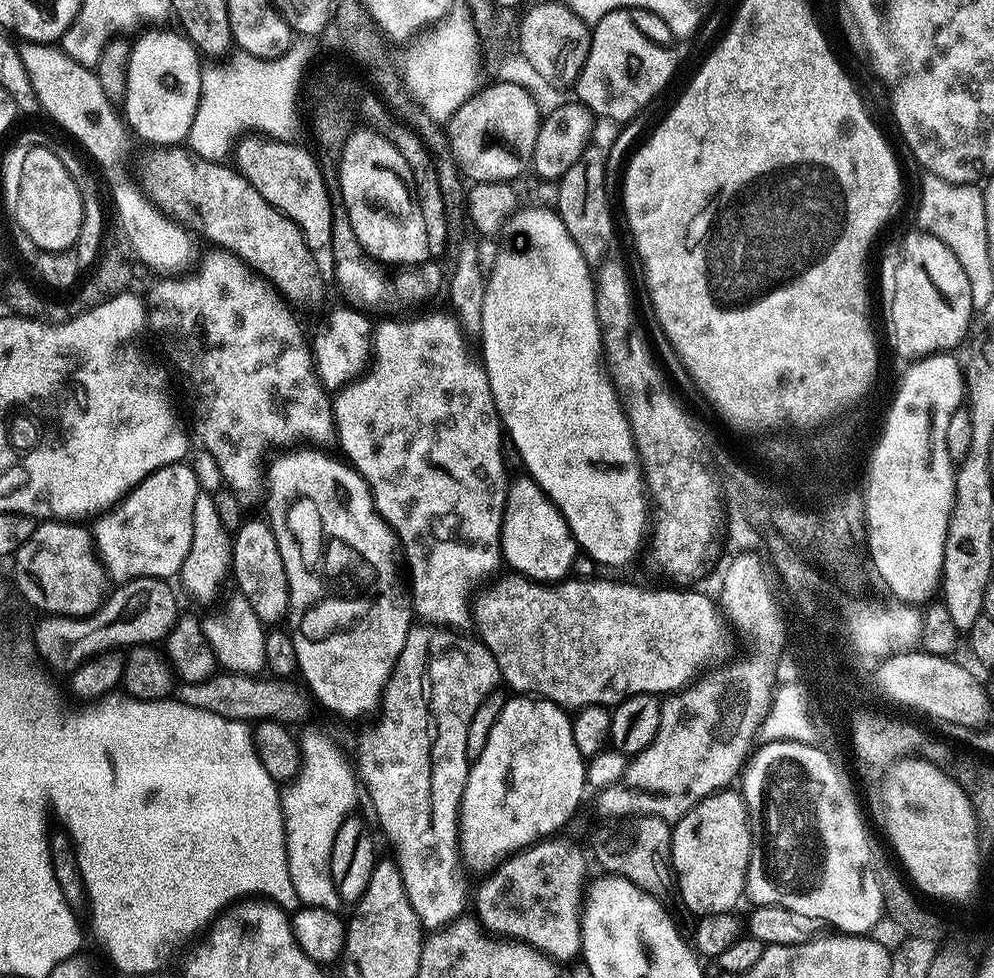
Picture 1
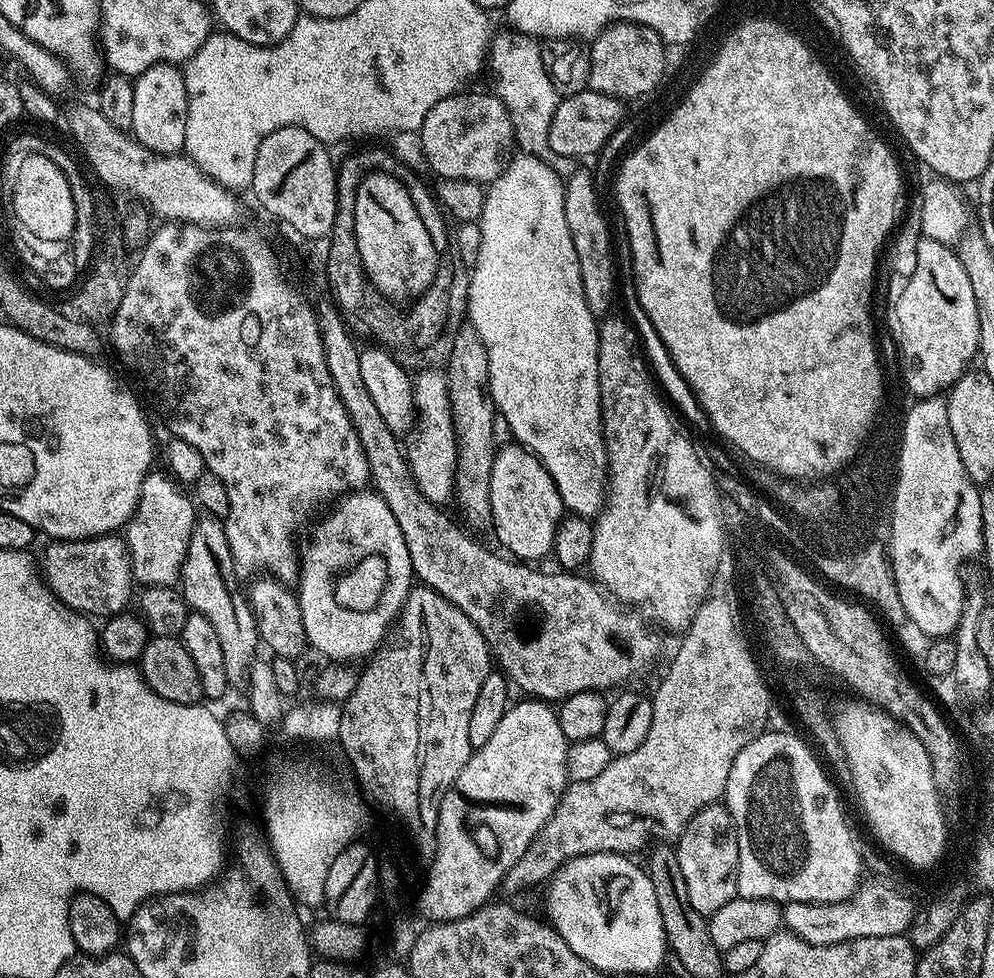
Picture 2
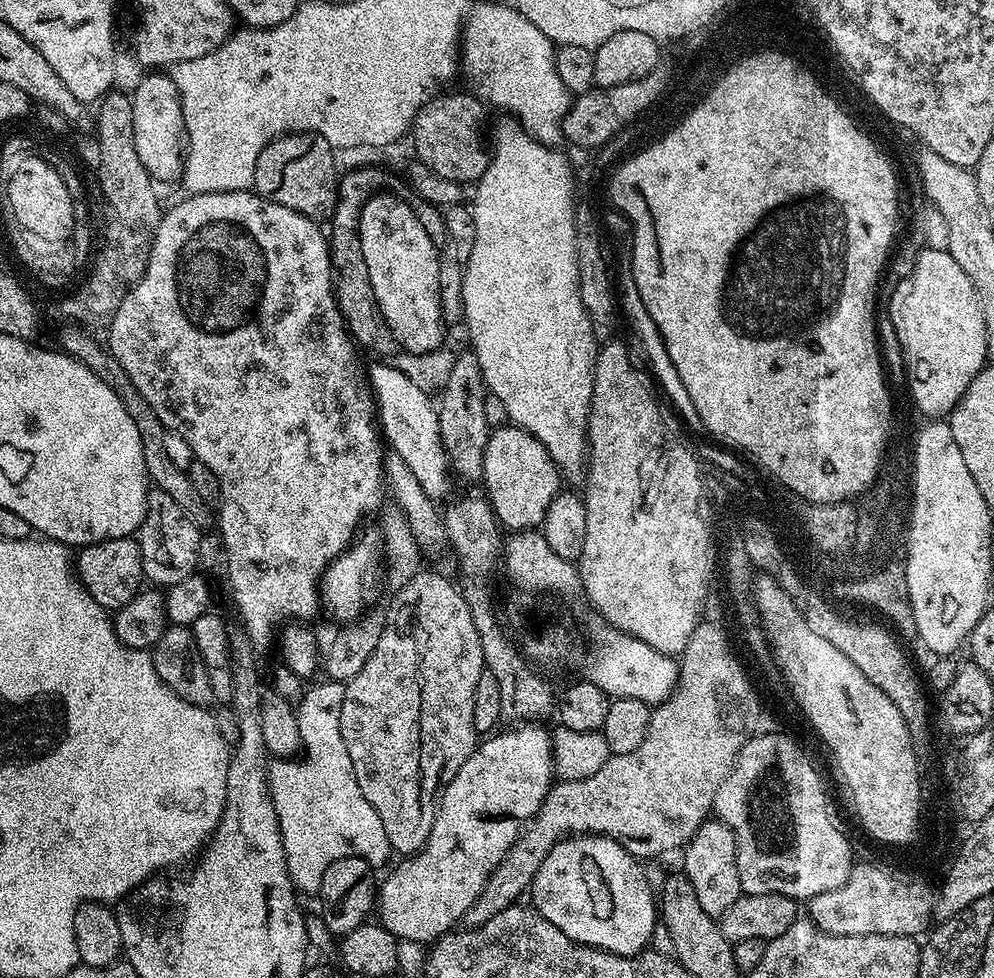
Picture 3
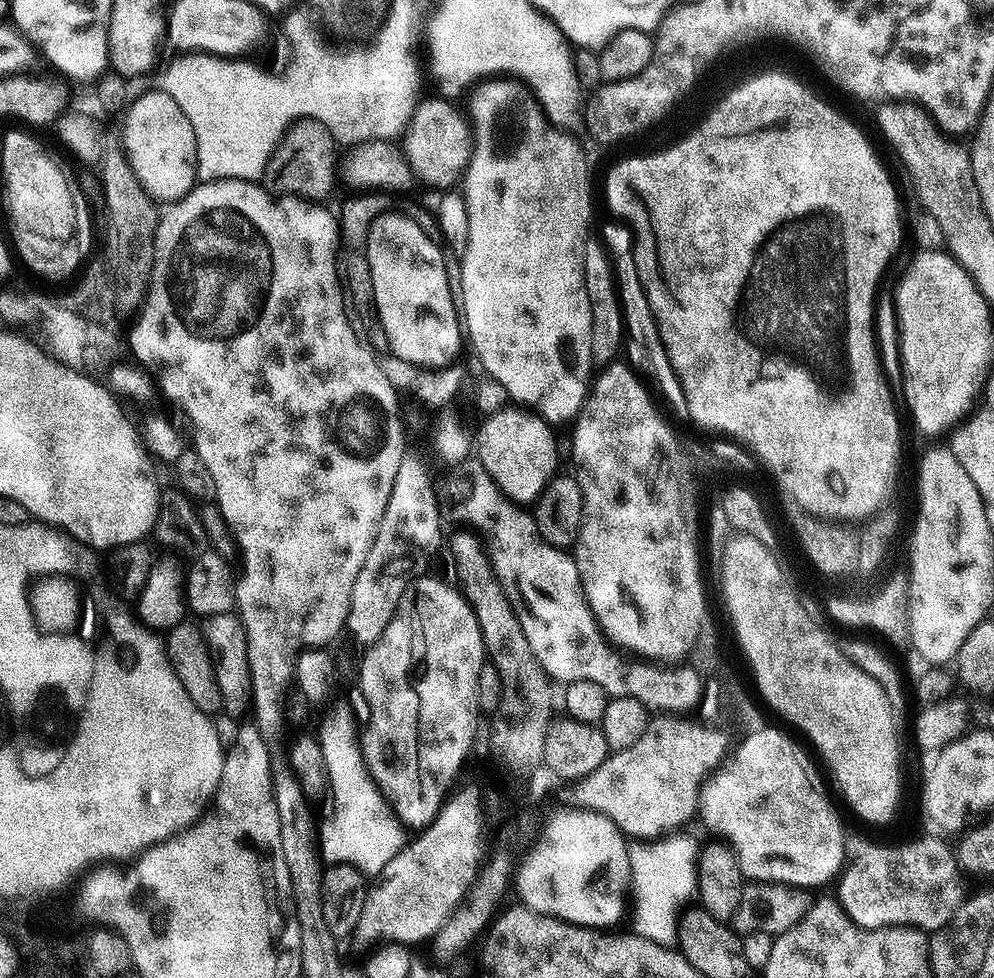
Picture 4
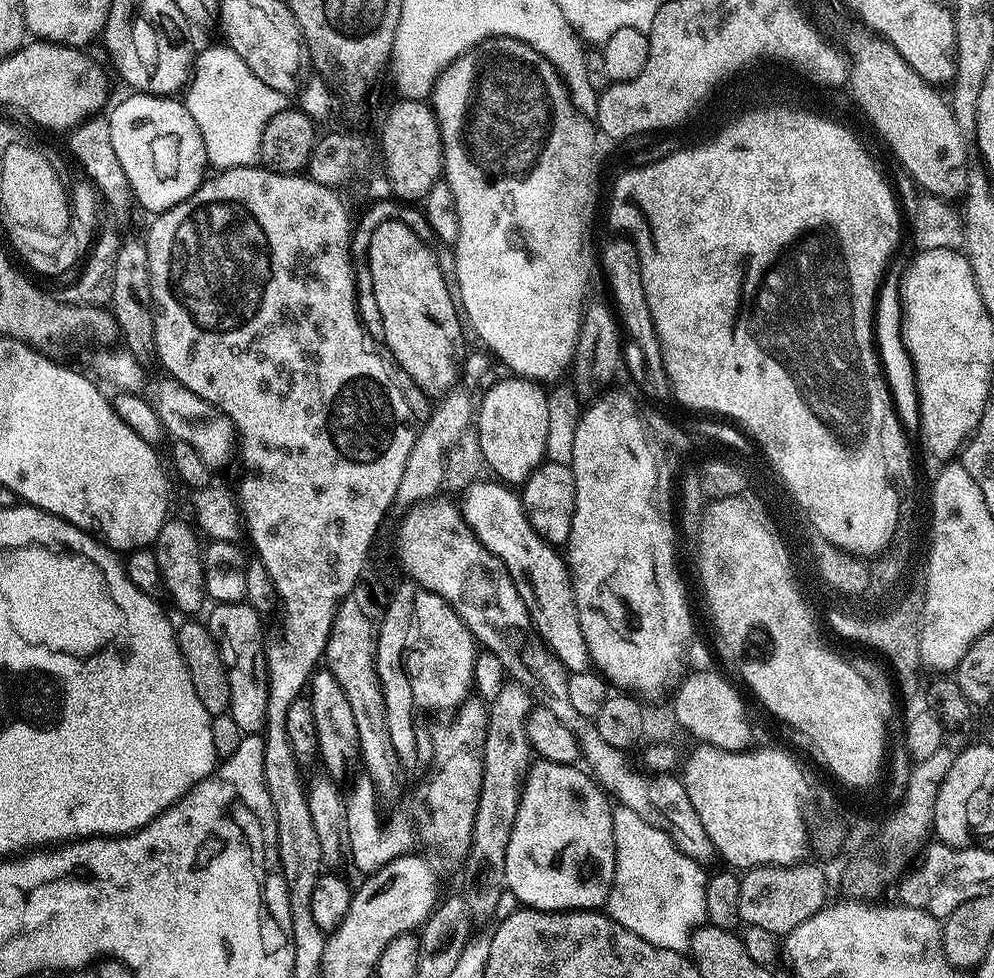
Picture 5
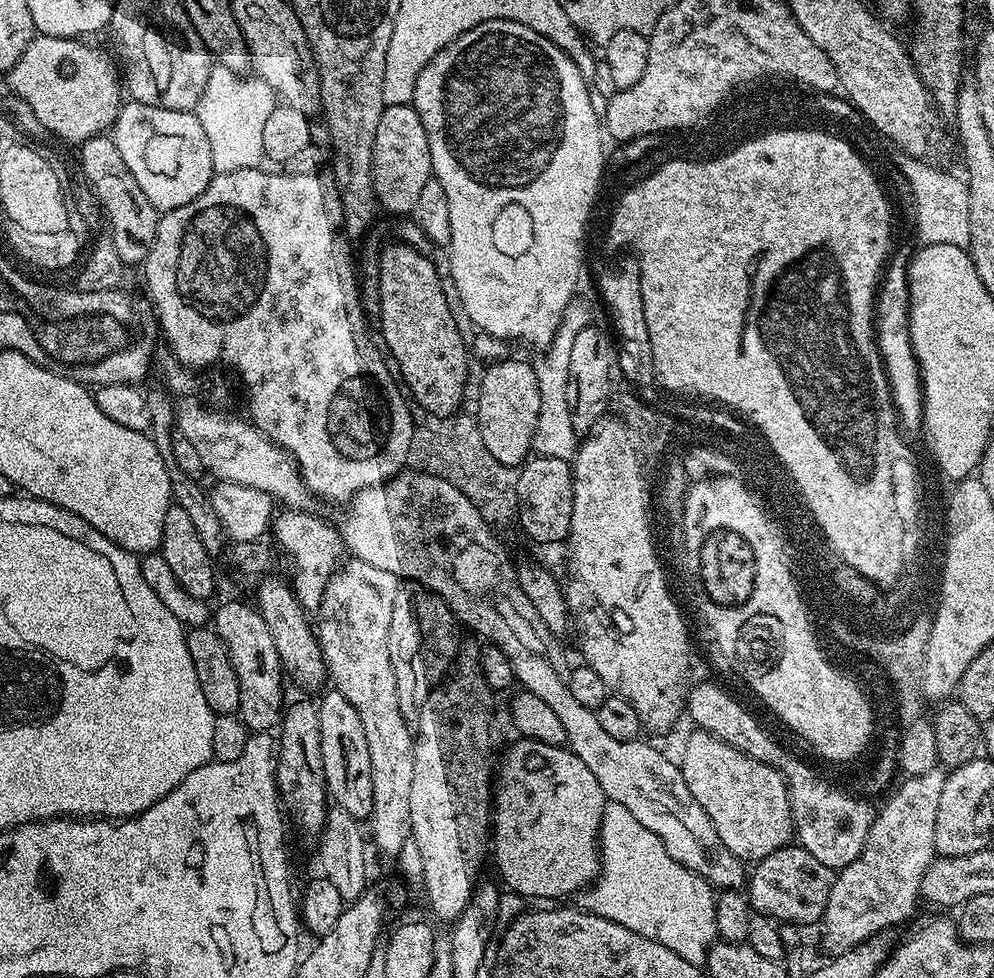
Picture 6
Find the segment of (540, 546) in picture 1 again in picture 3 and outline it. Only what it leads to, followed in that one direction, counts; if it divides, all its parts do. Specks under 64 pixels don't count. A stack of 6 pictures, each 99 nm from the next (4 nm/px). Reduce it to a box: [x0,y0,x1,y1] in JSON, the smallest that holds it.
[483,423,562,533]

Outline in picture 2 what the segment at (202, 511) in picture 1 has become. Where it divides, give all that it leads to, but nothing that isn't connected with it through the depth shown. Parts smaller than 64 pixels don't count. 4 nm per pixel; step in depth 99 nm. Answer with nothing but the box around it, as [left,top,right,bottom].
[178,517,260,690]

